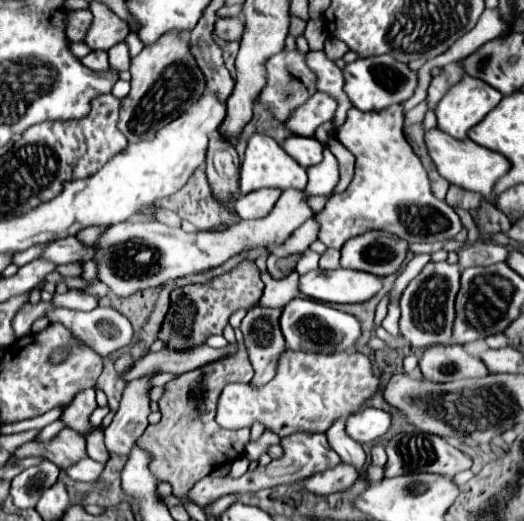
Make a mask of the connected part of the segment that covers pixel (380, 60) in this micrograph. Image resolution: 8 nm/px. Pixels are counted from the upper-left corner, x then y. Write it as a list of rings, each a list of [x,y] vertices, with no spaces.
[[[390,54],[358,58],[352,64],[342,68],[344,74],[344,92],[348,94],[350,102],[358,110],[382,110],[392,104],[406,102],[418,84],[418,72],[410,70],[408,64],[394,60]]]

